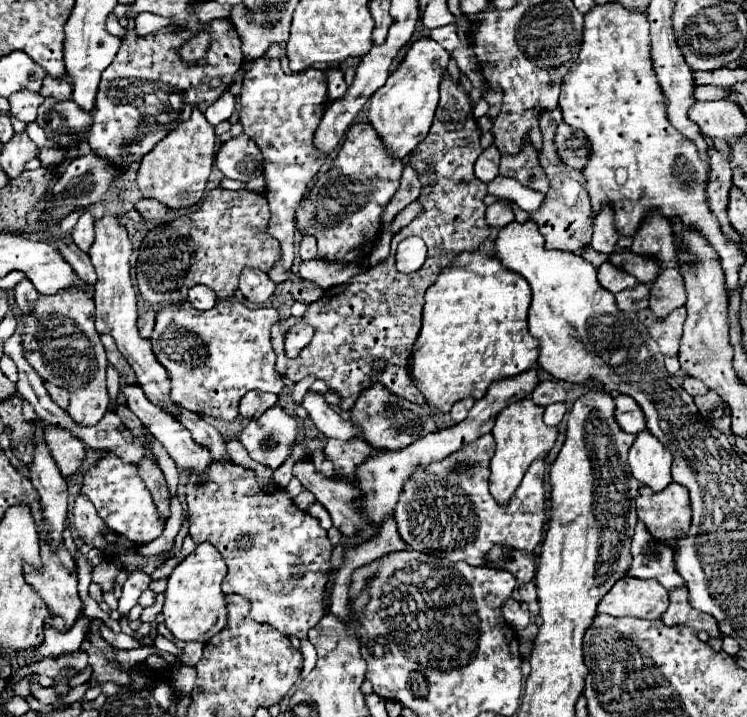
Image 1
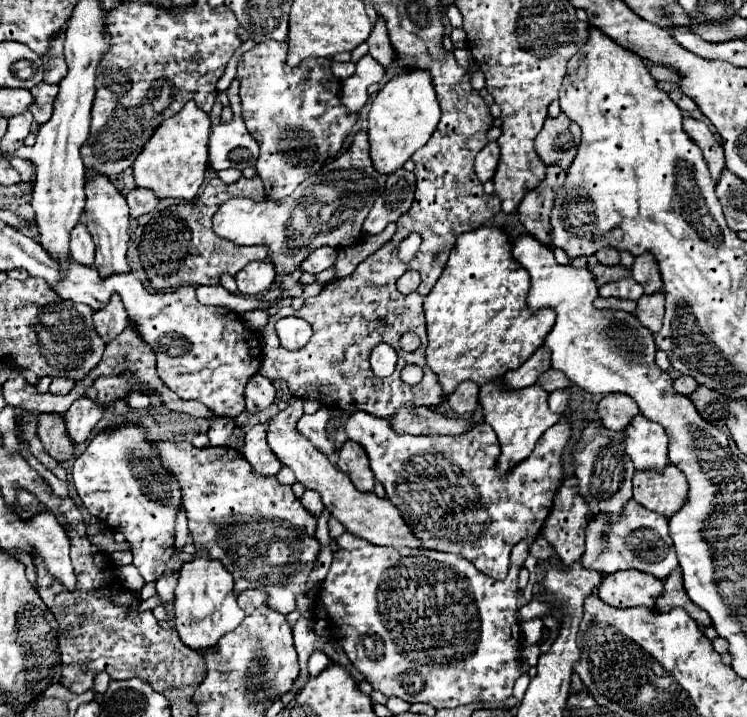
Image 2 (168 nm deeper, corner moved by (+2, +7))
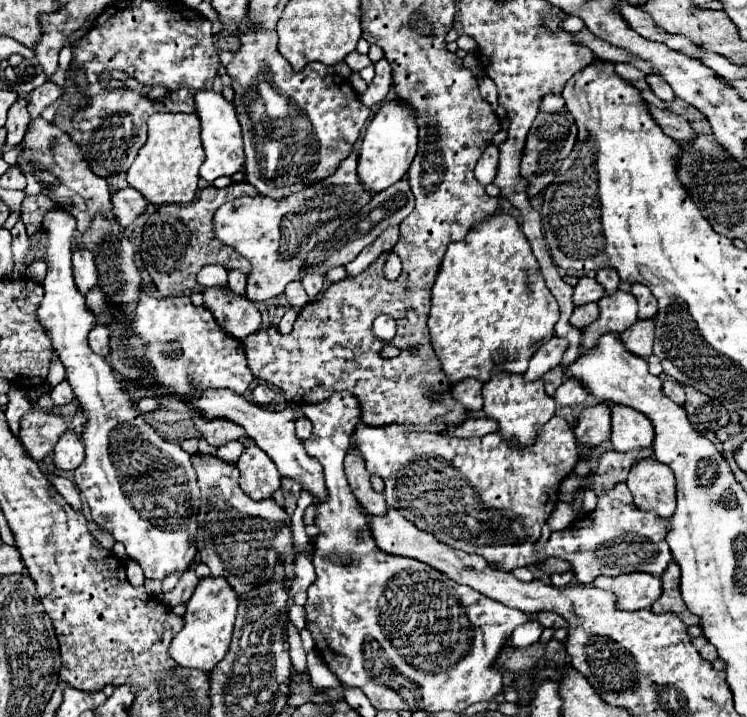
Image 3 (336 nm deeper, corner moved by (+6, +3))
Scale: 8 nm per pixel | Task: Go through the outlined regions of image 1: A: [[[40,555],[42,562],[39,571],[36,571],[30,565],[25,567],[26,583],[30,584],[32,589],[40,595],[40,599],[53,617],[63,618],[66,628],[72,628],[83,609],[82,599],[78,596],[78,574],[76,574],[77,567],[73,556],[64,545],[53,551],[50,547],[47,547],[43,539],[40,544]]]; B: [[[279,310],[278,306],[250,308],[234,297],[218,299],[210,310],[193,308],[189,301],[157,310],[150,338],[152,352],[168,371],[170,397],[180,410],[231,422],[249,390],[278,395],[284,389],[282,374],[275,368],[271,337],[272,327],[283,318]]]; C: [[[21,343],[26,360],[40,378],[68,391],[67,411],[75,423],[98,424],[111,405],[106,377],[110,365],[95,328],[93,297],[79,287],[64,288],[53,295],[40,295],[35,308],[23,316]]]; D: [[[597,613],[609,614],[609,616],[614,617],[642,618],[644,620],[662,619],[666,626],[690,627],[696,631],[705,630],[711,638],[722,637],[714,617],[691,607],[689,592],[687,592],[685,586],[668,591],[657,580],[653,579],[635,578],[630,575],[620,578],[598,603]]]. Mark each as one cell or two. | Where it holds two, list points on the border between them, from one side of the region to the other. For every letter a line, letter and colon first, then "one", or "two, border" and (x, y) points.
A: one
B: one
C: one
D: two, border (669, 591), (668, 605), (661, 614), (661, 618)

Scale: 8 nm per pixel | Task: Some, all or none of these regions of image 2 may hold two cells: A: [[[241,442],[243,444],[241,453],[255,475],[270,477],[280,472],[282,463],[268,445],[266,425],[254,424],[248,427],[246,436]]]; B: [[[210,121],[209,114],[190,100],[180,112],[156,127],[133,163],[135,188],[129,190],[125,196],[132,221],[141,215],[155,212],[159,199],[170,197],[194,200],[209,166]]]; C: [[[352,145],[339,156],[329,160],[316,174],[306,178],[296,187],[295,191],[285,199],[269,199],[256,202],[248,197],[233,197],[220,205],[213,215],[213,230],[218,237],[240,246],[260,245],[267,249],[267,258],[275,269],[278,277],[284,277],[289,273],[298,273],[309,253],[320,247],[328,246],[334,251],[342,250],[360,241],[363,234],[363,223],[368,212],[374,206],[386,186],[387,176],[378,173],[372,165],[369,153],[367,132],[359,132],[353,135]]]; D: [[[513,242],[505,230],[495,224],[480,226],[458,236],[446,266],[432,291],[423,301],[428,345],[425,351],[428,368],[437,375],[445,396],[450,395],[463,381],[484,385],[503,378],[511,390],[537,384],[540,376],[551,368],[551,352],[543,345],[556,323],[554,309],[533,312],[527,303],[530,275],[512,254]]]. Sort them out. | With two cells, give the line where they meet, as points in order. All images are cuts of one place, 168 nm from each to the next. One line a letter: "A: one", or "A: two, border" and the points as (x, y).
A: one
B: two, border (135, 186), (147, 188), (159, 198)
C: one
D: two, border (542, 345), (519, 366), (507, 371), (503, 377)

